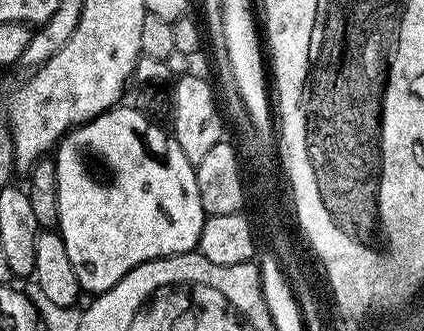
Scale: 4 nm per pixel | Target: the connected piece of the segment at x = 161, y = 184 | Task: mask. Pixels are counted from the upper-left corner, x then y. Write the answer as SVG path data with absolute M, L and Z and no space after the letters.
M120 104L68 130L53 151L59 209L57 232L63 237L69 264L73 264L80 287L91 296L113 288L142 262L167 258L170 254L189 254L199 245L205 215L197 192L195 166L173 140L168 141L163 159L151 154L139 139L138 126L142 122L145 120L138 109L130 110L126 104Z

